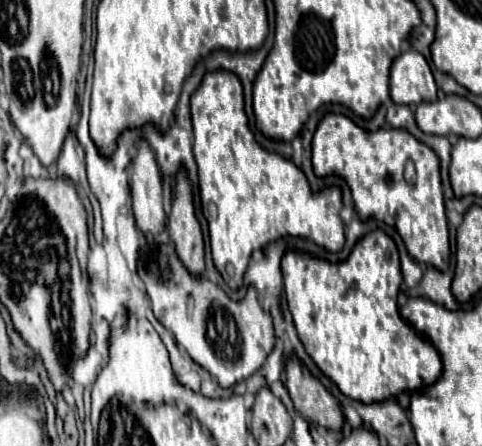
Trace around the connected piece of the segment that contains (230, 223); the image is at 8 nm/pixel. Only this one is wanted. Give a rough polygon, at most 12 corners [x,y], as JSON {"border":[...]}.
{"border":[[233,73],[191,95],[201,211],[231,289],[285,235],[343,249],[337,187],[255,141]]}

